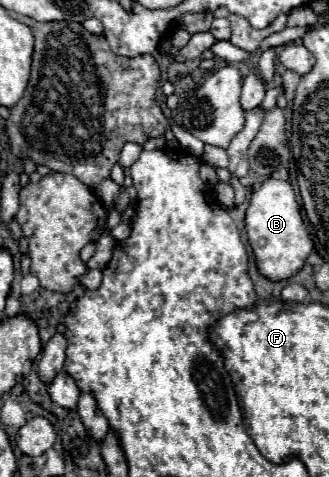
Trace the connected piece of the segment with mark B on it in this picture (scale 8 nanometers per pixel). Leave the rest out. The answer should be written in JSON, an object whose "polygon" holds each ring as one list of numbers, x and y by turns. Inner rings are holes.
{"polygon":[[270,177,252,193,250,207,246,211,246,233,256,257,258,271,272,281,284,281,296,275,302,269,306,257,312,253,312,241,302,221,300,205,288,181]]}

